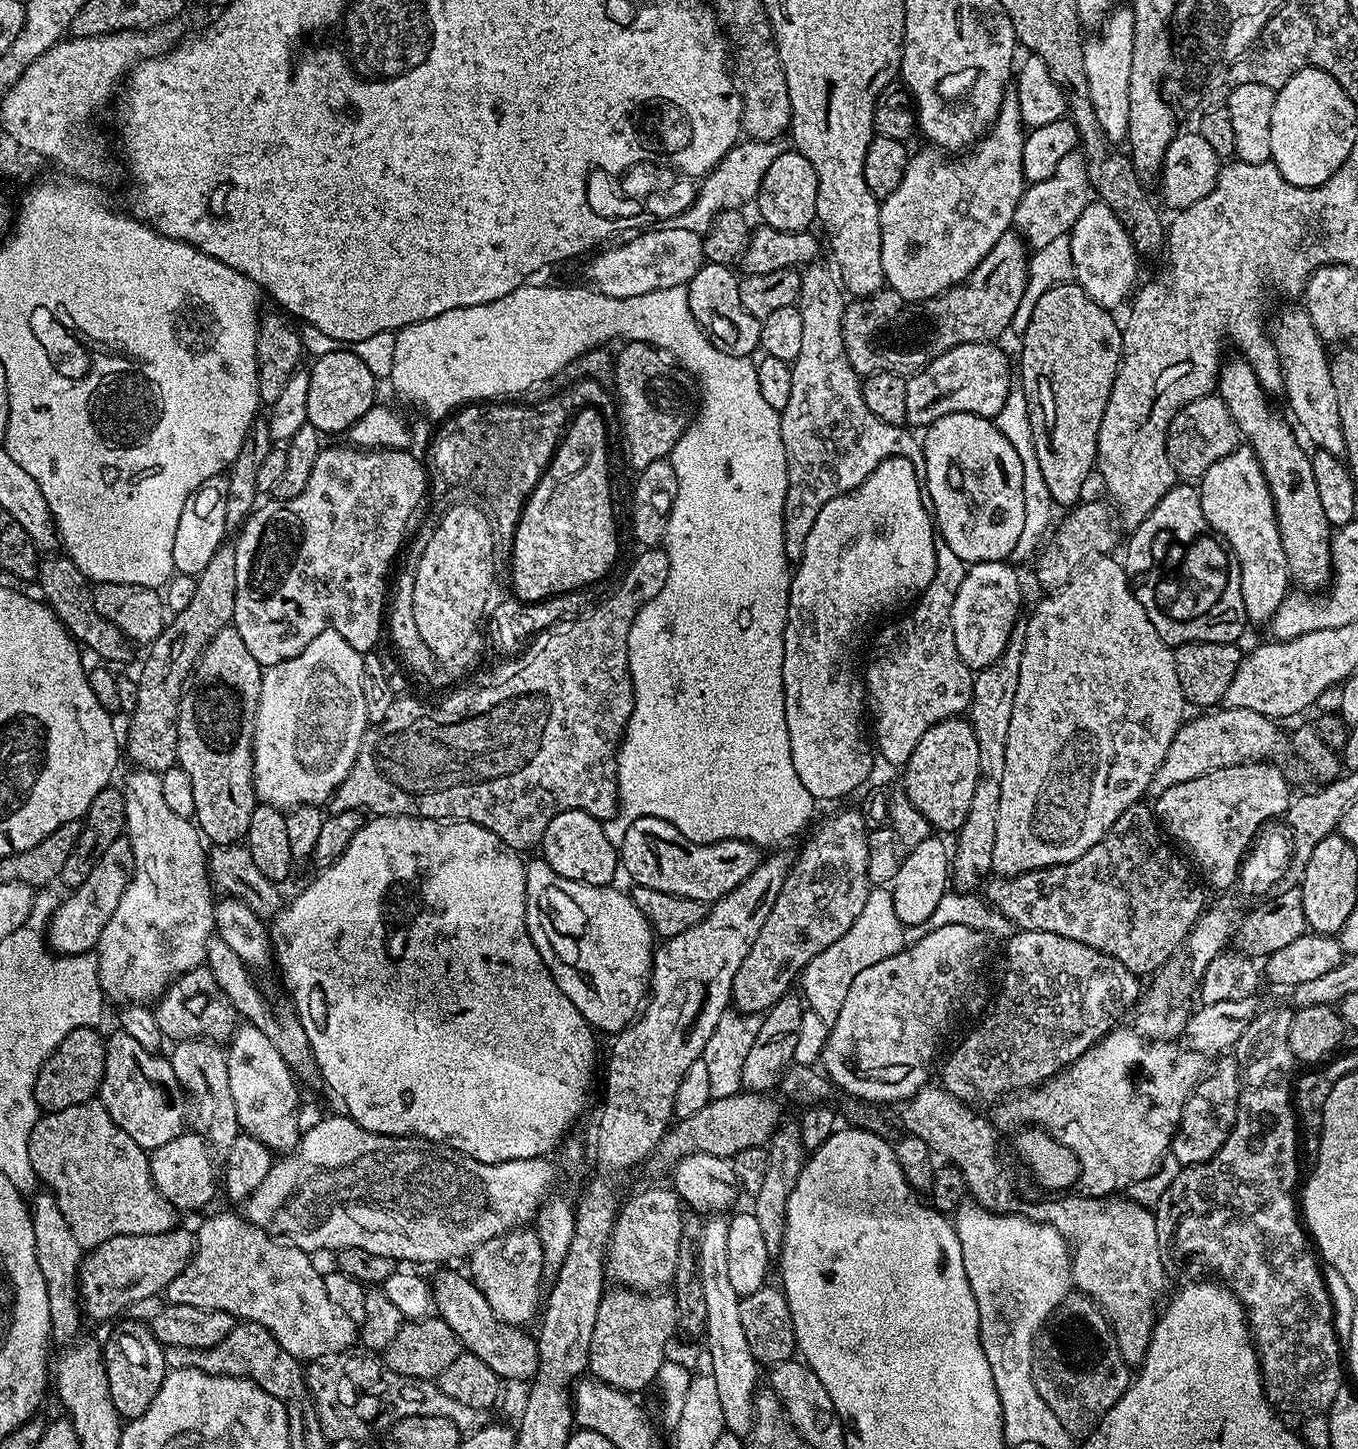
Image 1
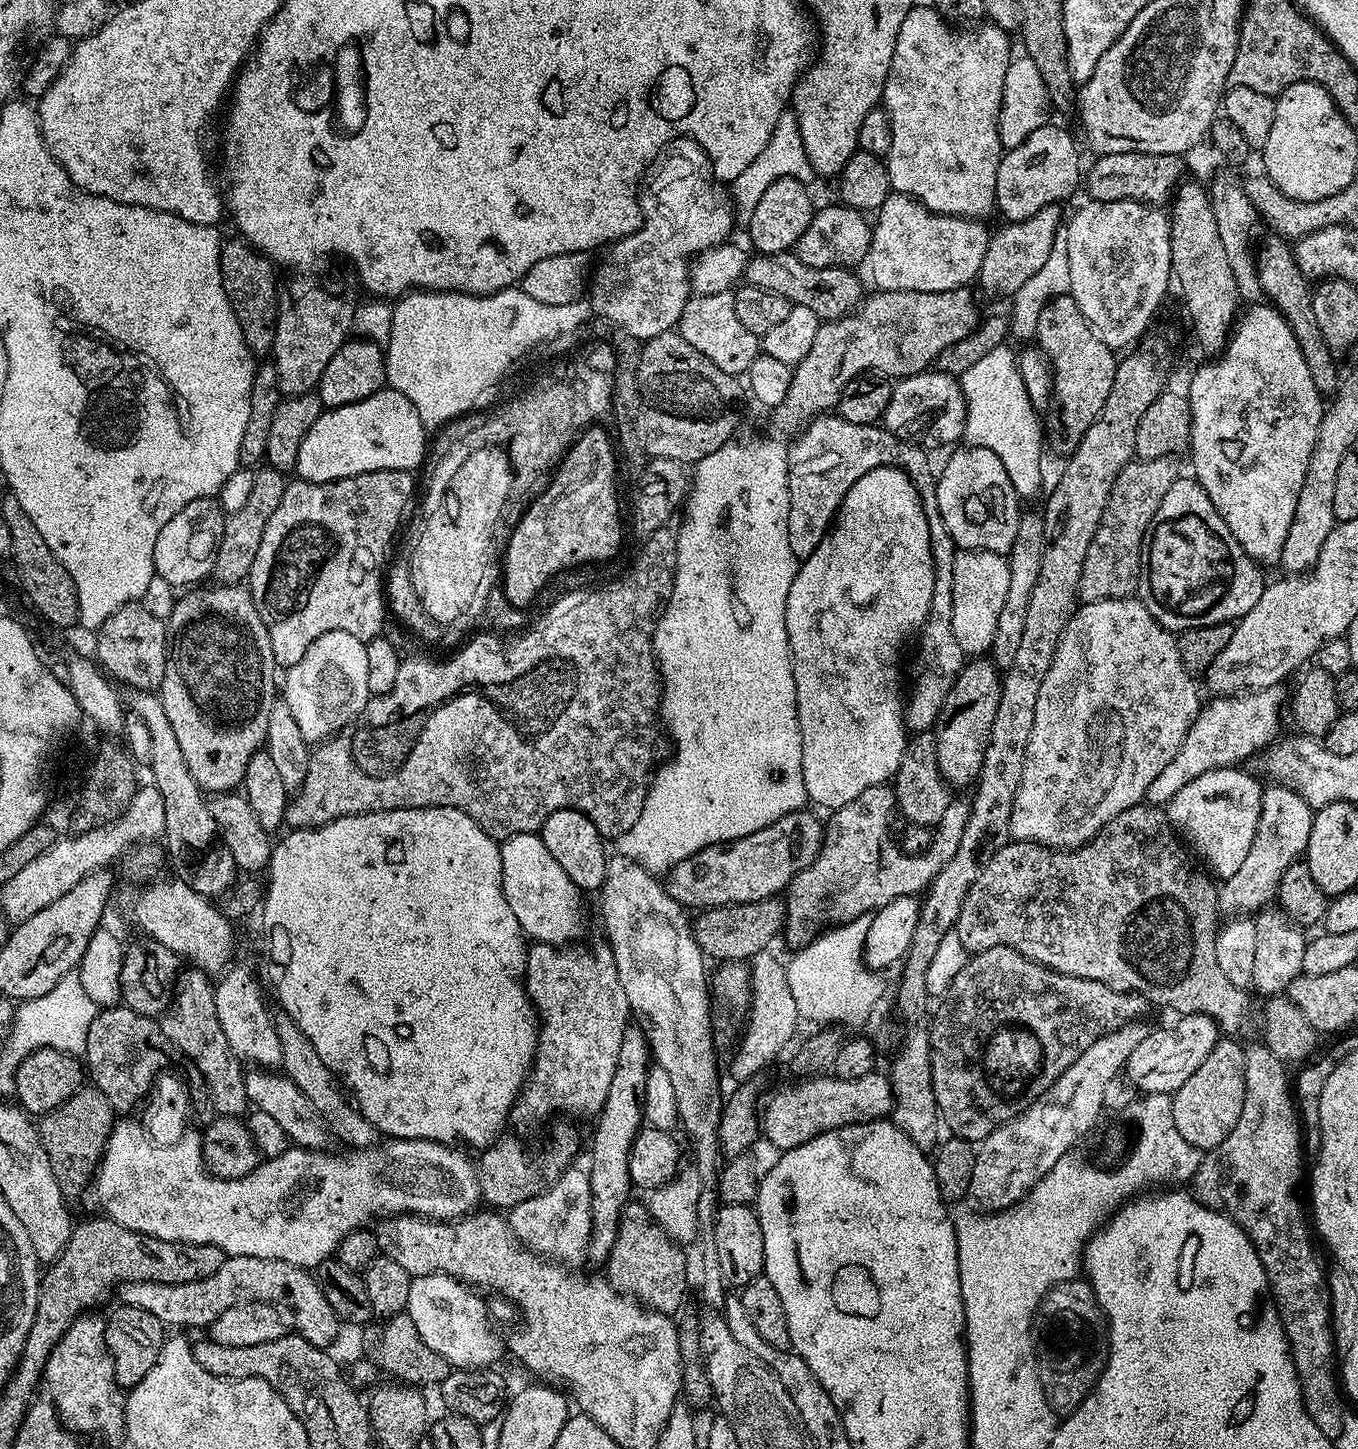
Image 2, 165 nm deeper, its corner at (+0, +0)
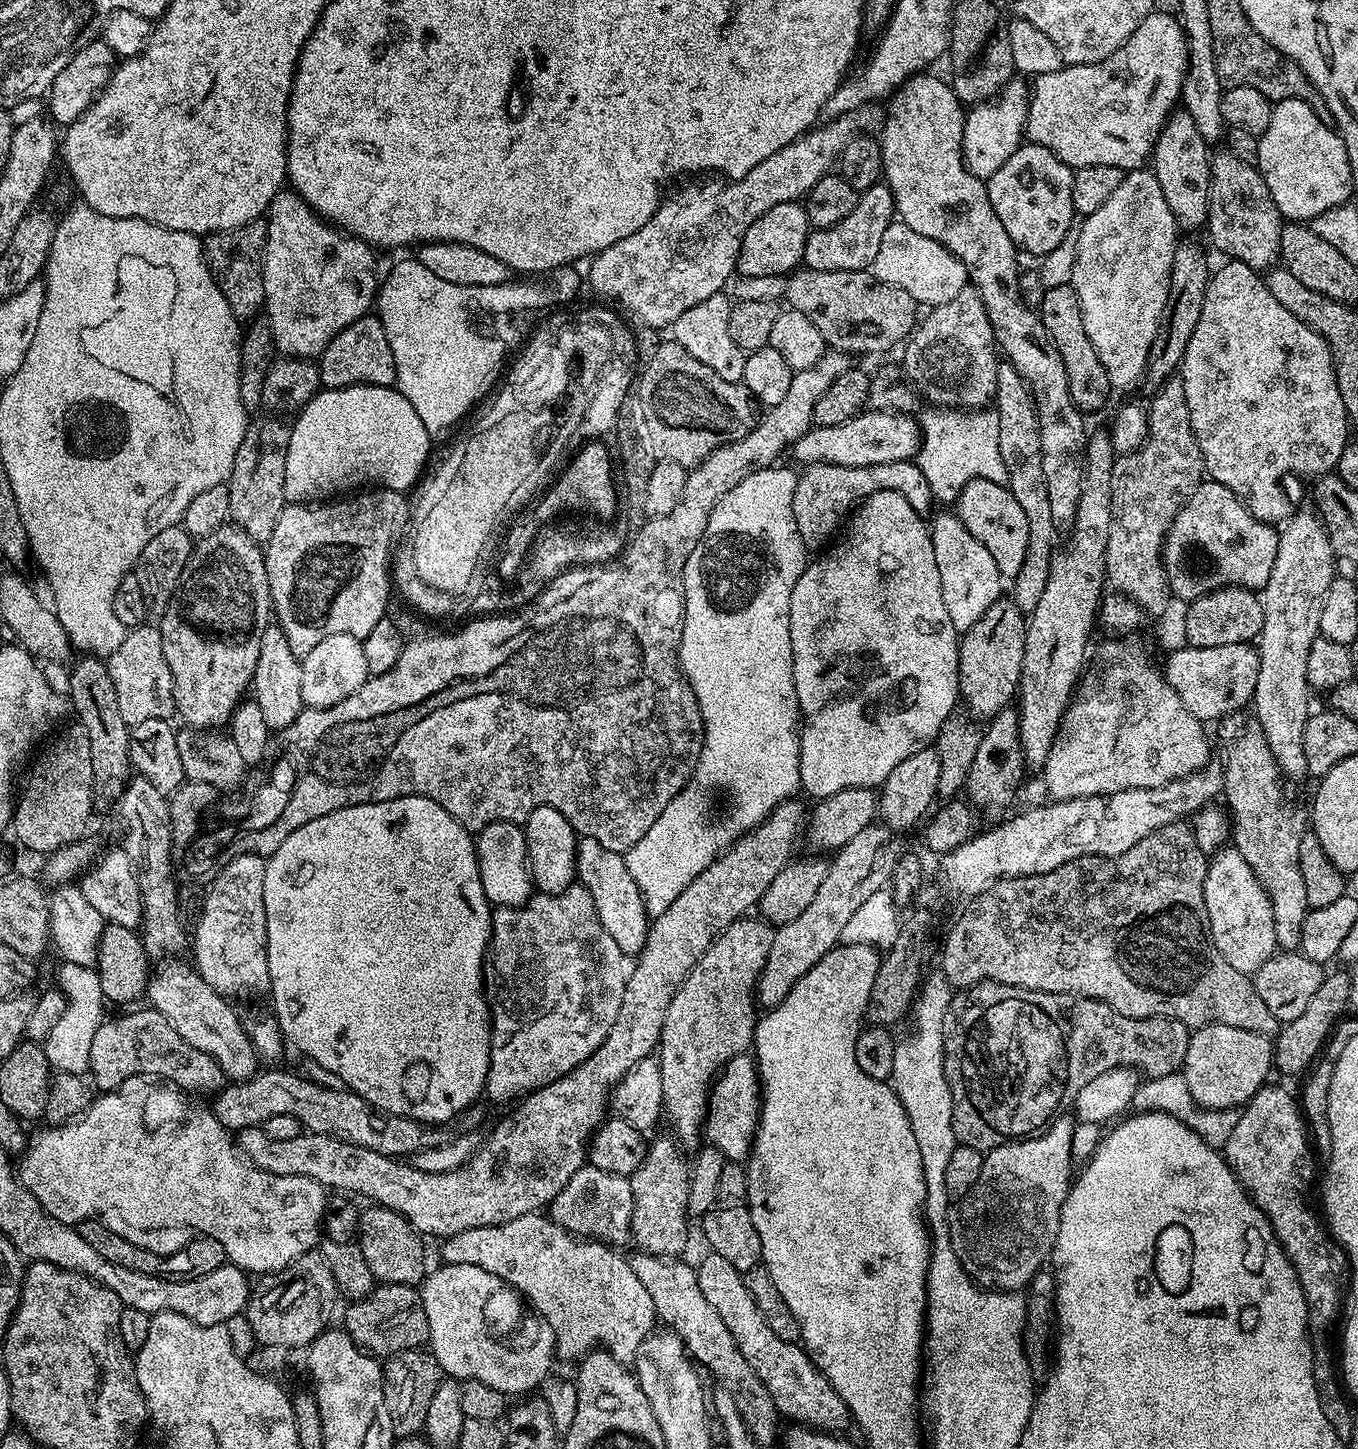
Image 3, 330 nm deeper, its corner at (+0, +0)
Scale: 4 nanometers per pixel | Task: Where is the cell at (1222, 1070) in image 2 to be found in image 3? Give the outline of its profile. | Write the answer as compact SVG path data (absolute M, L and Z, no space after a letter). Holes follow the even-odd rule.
M1211 1024L1205 1028L1197 1028L1191 1033L1182 1071L1186 1086L1190 1086L1190 1094L1194 1094L1197 1107L1227 1112L1242 1109L1250 1098L1254 1098L1254 1094L1258 1094L1258 1090L1269 1083L1268 1071L1271 1073L1273 1068L1274 1044L1269 1037L1254 1034L1250 1030L1238 1030L1238 1026Z

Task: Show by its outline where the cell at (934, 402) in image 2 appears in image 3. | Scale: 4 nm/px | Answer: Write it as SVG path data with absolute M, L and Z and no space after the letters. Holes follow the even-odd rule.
M865 410L838 426L813 426L792 445L790 456L800 466L838 464L840 466L878 466L882 462L912 460L920 451L922 428L903 412Z

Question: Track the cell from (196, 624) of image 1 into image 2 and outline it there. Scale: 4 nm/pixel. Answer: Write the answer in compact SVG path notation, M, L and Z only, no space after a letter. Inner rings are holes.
M271 466L265 467L265 469L265 472L262 470L256 472L250 499L242 505L242 510L231 513L224 521L224 533L216 551L214 569L215 579L219 583L240 584L247 581L250 566L254 566L254 558L258 555L258 545L262 542L262 534L266 534L266 522L270 522L270 514L274 514L274 510L282 498L286 483L285 473L277 472Z

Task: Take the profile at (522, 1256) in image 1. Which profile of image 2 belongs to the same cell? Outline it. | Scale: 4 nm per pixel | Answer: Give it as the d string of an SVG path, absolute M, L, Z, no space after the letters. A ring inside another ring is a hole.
M569 1166L547 1190L507 1209L506 1223L517 1244L564 1266L584 1264L592 1234L592 1191L582 1167Z

